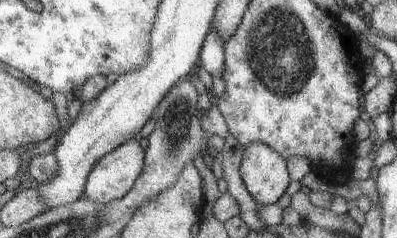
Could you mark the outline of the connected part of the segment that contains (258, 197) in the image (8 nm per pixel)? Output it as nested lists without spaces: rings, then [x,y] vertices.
[[[251,142],[243,147],[239,175],[258,206],[274,204],[289,183],[284,158],[261,142]]]

